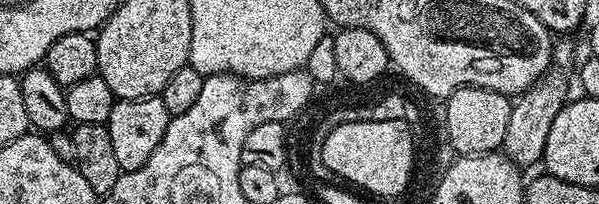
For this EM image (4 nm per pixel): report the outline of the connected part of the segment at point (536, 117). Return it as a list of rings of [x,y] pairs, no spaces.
[[[558,41],[553,48],[553,61],[550,62],[549,69],[513,102],[511,120],[507,123],[507,136],[503,136],[503,153],[518,168],[533,166],[536,162],[538,165],[544,159],[547,132],[553,130],[551,124],[555,121],[555,116],[559,116],[561,109],[570,101],[569,73],[573,74],[574,70],[572,44]]]

